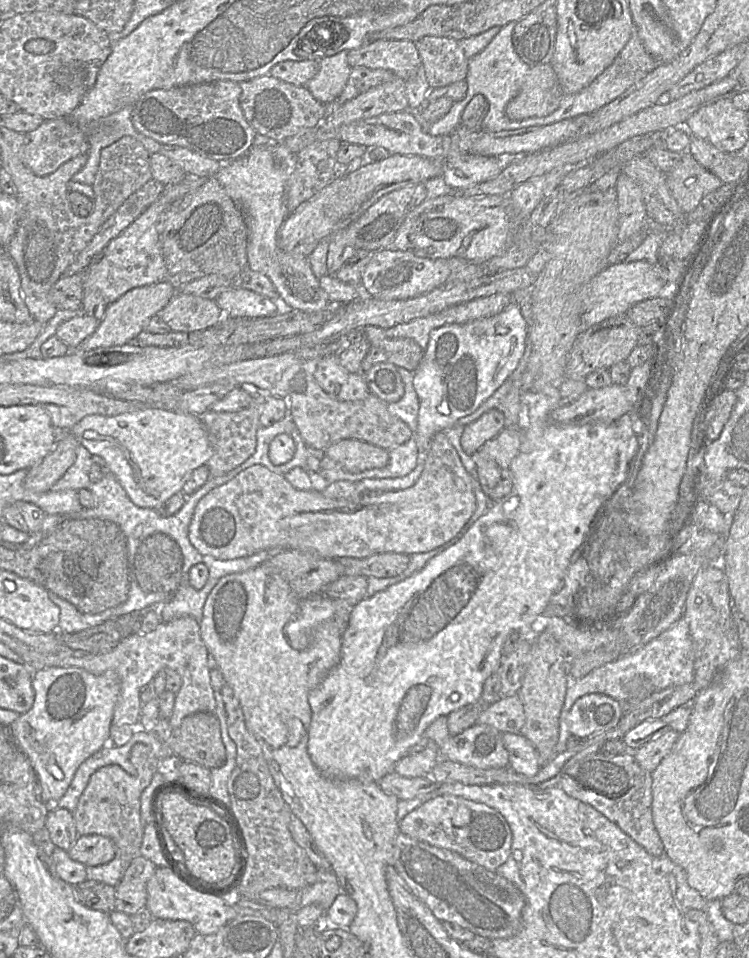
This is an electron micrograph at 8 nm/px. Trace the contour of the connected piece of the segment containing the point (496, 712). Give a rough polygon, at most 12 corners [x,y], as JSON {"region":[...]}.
{"region":[[518,694],[491,703],[476,723],[519,733],[525,713]]}

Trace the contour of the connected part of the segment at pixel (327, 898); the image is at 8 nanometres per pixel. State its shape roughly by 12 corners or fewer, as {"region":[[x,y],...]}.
{"region":[[317,870],[299,891],[300,906],[327,910],[342,892],[332,870]]}

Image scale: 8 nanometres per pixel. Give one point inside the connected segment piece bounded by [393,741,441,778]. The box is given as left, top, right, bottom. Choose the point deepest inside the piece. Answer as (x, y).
(419, 764)

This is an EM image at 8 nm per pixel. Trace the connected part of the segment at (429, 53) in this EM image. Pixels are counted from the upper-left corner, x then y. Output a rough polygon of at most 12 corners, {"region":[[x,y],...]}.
{"region":[[457,40],[414,43],[431,88],[465,80],[468,58]]}

